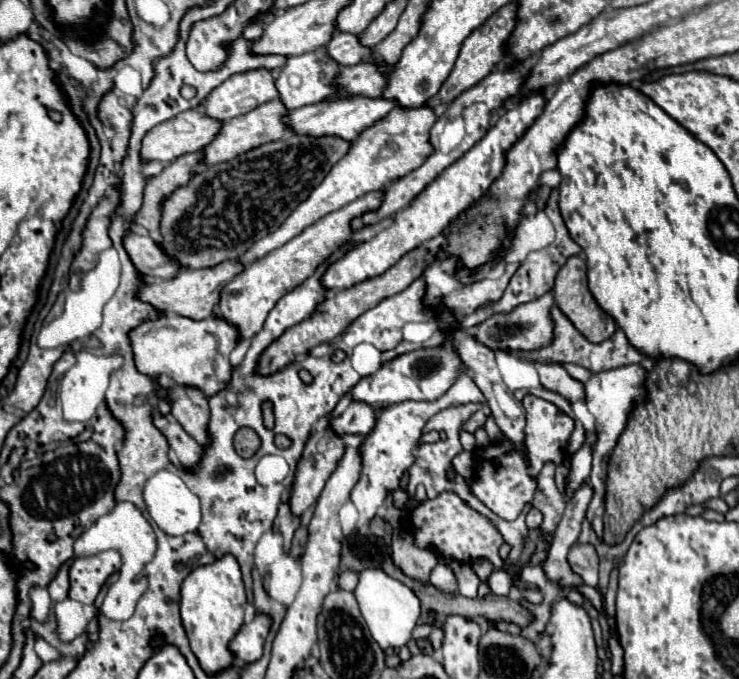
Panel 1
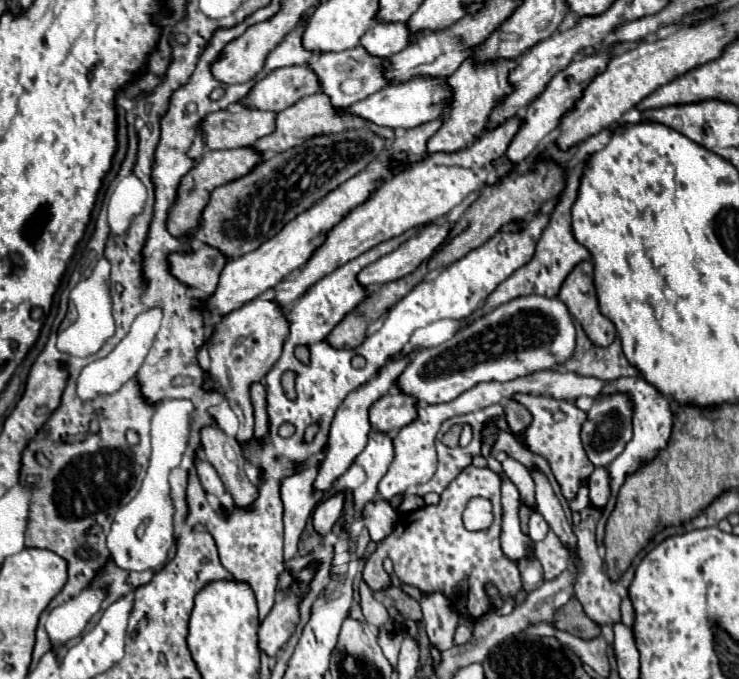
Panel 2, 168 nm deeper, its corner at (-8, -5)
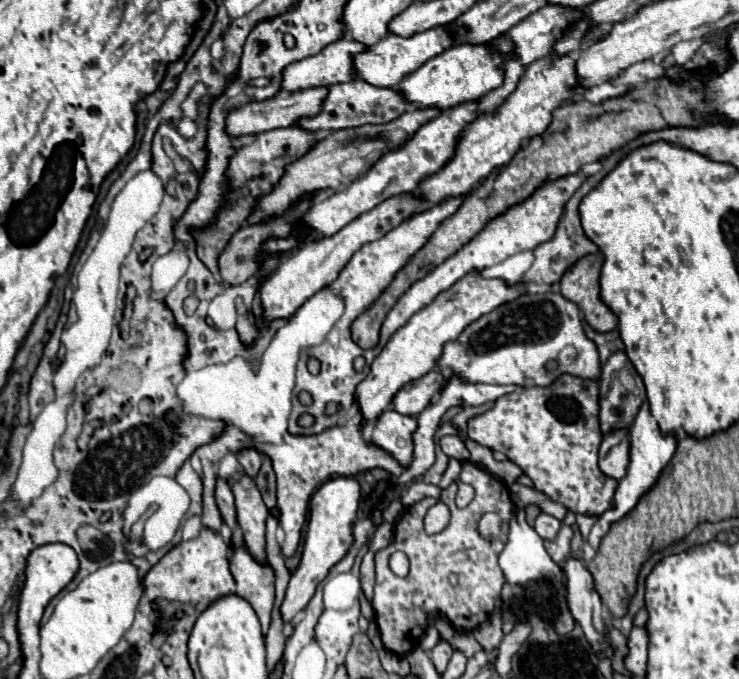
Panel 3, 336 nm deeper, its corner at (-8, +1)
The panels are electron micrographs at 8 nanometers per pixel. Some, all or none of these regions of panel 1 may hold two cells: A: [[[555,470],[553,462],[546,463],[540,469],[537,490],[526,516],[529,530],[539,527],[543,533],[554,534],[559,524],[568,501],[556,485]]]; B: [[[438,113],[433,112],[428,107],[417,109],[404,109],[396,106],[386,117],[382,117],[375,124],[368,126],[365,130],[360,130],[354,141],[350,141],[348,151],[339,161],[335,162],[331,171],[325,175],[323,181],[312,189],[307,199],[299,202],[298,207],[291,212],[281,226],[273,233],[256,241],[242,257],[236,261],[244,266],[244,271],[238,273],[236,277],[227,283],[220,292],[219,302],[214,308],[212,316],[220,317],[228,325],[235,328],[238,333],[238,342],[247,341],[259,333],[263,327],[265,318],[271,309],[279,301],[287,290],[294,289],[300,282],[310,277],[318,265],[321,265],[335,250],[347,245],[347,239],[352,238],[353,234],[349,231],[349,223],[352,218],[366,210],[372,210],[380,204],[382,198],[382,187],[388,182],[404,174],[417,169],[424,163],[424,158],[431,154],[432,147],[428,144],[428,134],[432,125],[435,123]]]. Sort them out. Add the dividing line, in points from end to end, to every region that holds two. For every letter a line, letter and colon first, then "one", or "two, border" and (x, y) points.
A: two, border (530, 506), (534, 506), (542, 514), (540, 527)
B: two, border (381, 190), (367, 192), (329, 212), (297, 236), (245, 267)

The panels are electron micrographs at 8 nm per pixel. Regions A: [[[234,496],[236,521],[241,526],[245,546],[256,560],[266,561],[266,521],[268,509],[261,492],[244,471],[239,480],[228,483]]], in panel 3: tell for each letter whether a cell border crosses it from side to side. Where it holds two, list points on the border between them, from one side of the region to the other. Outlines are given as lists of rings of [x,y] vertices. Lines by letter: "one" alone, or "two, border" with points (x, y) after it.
A: one

